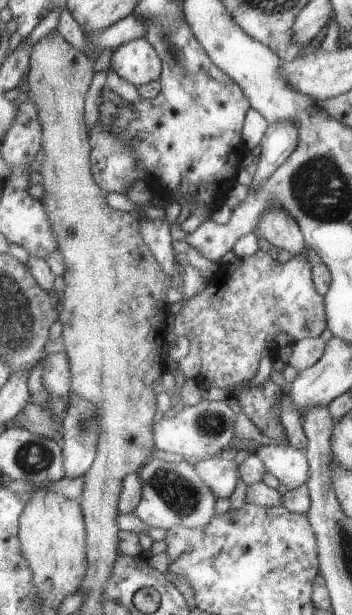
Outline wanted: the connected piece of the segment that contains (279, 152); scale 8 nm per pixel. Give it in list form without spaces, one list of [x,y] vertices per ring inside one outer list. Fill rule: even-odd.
[[[272,122],[262,141],[260,160],[253,175],[252,186],[260,186],[279,168],[296,149],[297,139],[292,135],[297,131],[294,122]]]

